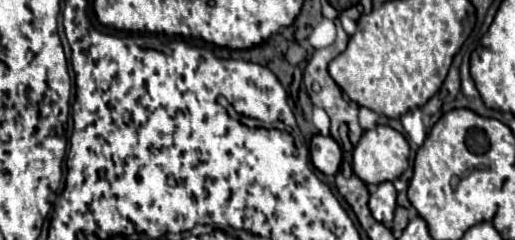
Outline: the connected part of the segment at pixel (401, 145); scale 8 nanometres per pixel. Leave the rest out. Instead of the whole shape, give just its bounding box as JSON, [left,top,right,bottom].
[353,125,409,183]

